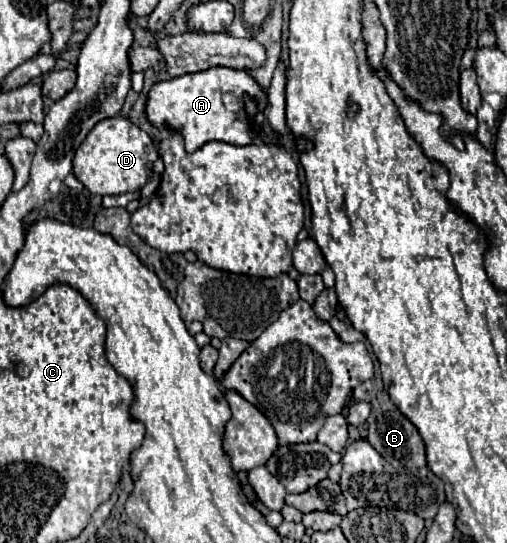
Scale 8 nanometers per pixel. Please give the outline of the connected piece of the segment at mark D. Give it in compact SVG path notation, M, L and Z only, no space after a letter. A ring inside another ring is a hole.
M112 116L98 122L74 156L76 178L94 194L118 196L124 192L138 192L148 182L148 166L158 160L152 138L132 124L128 118Z

